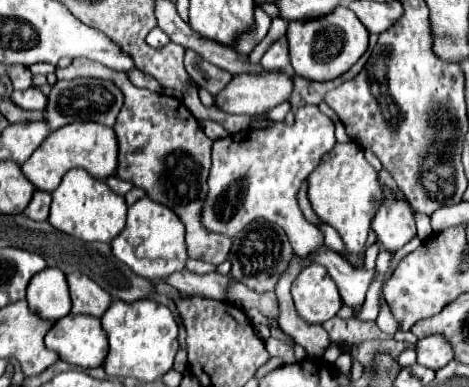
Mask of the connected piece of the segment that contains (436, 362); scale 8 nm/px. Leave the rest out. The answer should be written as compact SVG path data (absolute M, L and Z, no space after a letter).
M427 336L417 342L417 362L421 366L439 370L453 360L453 350L443 336Z

